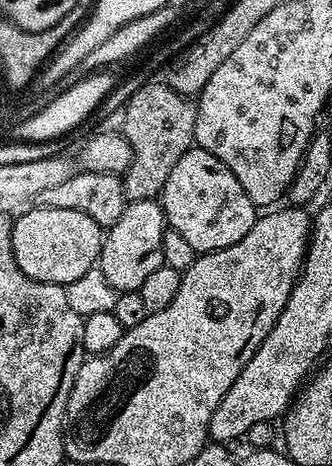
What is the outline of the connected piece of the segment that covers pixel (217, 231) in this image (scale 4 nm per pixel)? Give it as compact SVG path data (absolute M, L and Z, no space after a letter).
M199 147L187 149L182 159L174 163L174 171L166 175L164 190L158 200L164 207L165 222L178 231L178 235L182 235L197 254L212 253L215 249L238 243L238 239L254 227L258 216L258 207L250 195L242 191L242 183L234 179L230 167L214 159L210 151Z

